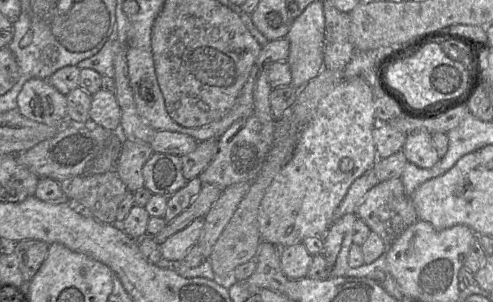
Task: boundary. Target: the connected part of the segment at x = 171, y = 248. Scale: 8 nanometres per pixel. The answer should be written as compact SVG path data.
M197 218L167 238L160 244L162 257L172 262L182 261L189 249L198 243L203 226L204 218Z

